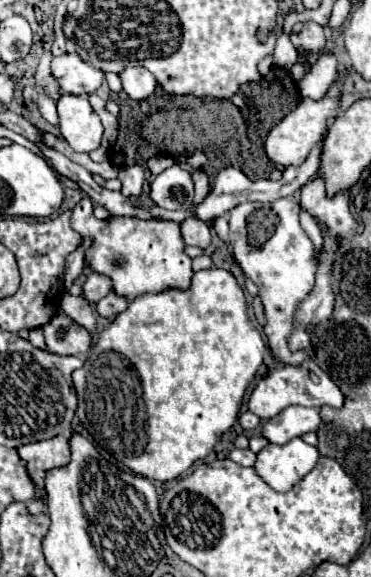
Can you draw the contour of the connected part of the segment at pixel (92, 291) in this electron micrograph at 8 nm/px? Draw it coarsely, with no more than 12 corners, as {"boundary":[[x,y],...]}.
{"boundary":[[90,275],[82,285],[82,297],[98,303],[110,293],[104,275]]}

